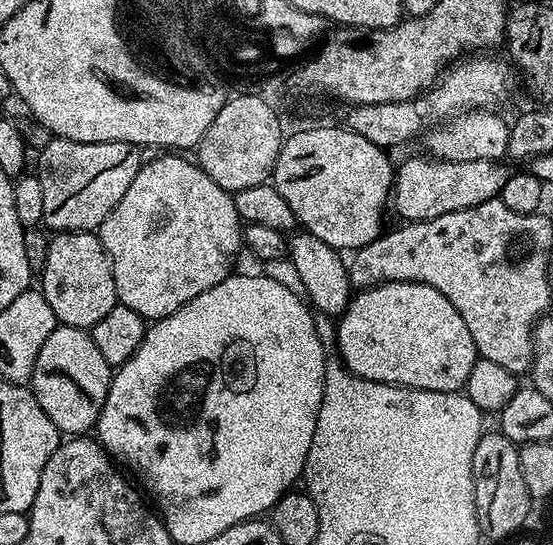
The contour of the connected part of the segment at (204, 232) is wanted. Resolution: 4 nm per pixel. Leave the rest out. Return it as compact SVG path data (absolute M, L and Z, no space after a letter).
M158 154L155 156L158 156L155 160L147 159L143 163L136 178L132 178L132 186L128 186L128 190L124 190L124 198L120 198L120 202L116 202L114 209L104 218L100 229L100 239L106 251L106 257L112 266L112 278L116 282L119 304L128 306L128 310L136 310L136 314L140 314L147 322L171 316L173 312L180 310L180 306L184 306L188 302L192 302L192 298L204 294L204 290L212 290L212 286L216 286L235 271L234 263L238 260L238 251L241 253L244 248L244 224L236 214L233 195L224 191L220 186L216 186L216 182L212 182L212 178L208 178L208 174L204 174L204 170L199 168L193 159L185 160L182 157L185 155L182 154Z

